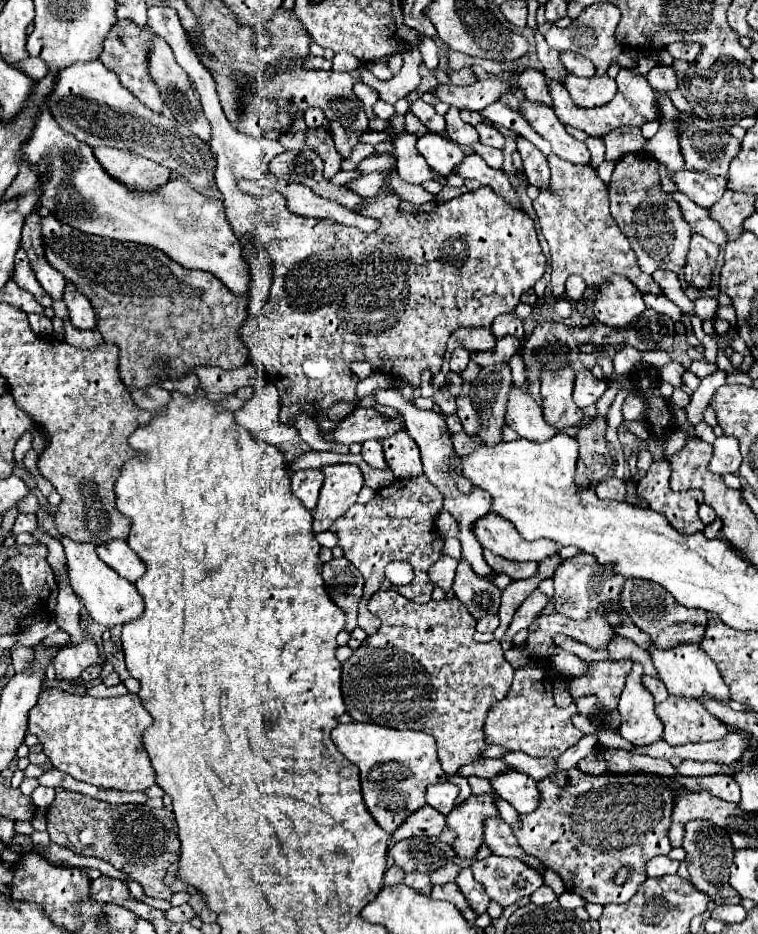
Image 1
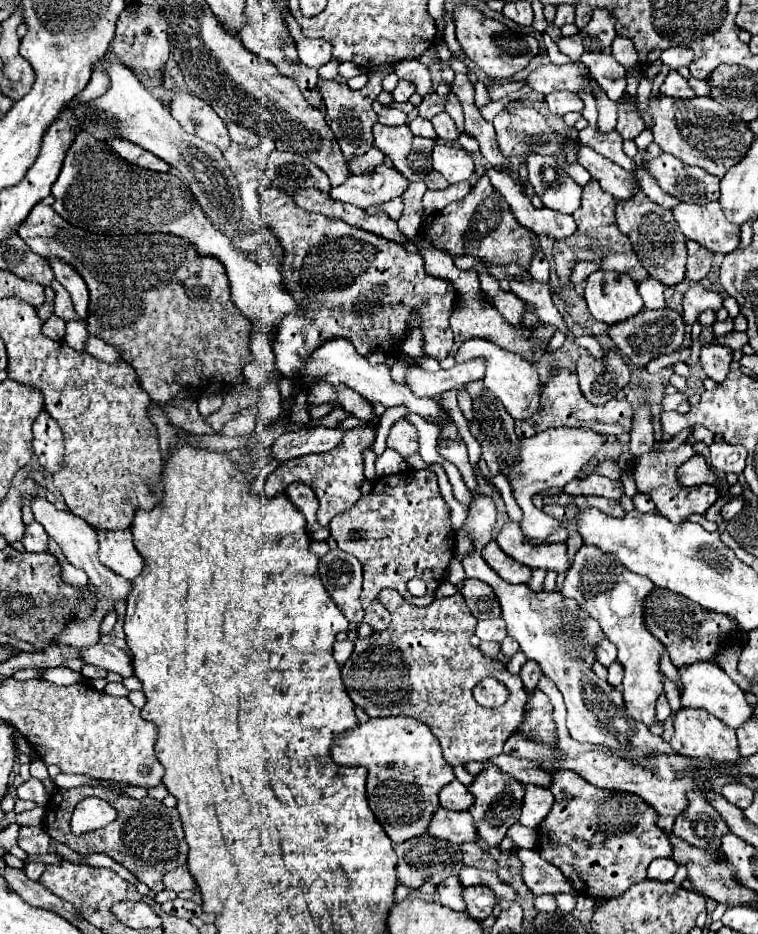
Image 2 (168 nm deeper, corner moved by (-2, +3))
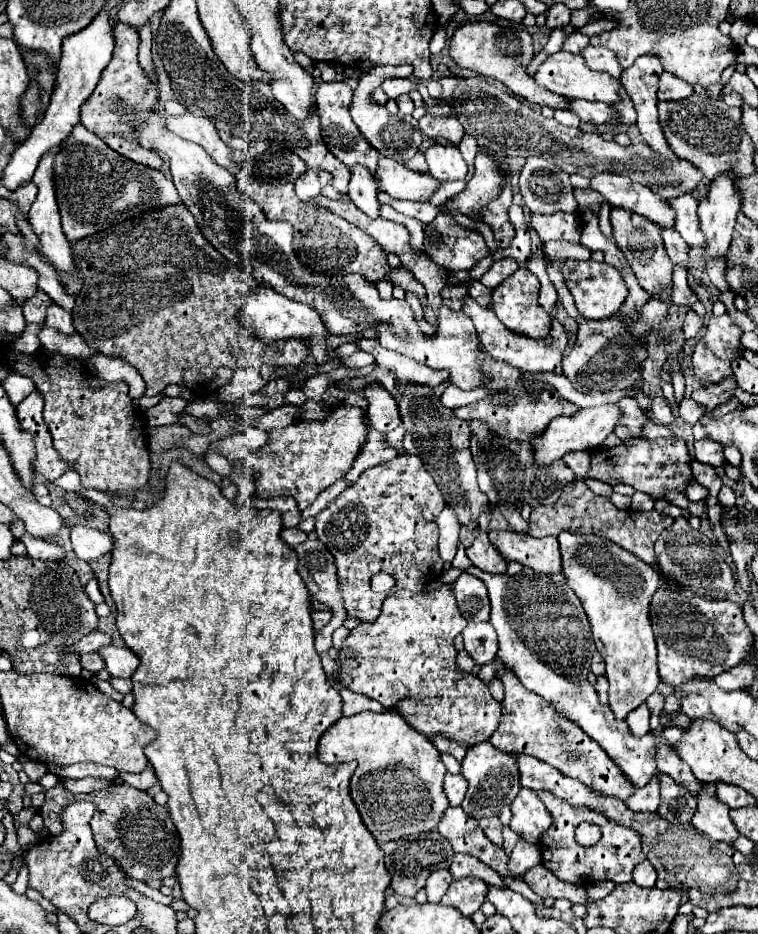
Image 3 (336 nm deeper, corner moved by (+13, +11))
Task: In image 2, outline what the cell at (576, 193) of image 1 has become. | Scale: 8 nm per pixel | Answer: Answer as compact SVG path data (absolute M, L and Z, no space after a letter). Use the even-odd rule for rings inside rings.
M591 179L585 187L583 187L583 199L581 199L581 207L573 213L575 223L577 223L577 231L563 239L563 241L555 241L553 245L553 259L555 259L555 273L559 277L559 285L565 287L569 283L571 277L571 269L573 265L577 265L579 261L593 261L599 265L599 269L603 271L619 271L619 273L627 273L633 281L641 283L645 279L649 279L651 275L647 273L647 269L641 265L641 261L637 259L637 255L631 249L631 243L627 241L627 235L619 233L617 225L615 225L615 197L611 197L611 193L605 193L599 183L595 179Z

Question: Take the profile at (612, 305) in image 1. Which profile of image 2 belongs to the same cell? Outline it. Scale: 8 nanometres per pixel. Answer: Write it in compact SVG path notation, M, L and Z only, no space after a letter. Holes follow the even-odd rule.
M595 271L585 285L585 301L591 315L607 325L625 321L643 309L637 283L627 273Z

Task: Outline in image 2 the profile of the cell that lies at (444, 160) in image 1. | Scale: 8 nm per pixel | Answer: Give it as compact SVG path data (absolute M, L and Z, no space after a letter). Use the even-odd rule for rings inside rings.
M435 141L431 157L433 157L433 169L439 171L449 183L467 181L473 173L473 159L461 147Z

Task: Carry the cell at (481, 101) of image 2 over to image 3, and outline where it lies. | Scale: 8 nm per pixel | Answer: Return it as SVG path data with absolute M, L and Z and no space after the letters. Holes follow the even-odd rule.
M386 65L386 67L376 67L376 69L370 69L370 71L362 73L362 77L358 81L358 87L352 95L352 103L350 103L350 115L352 115L354 123L358 125L358 129L362 131L362 135L368 139L368 143L372 147L376 147L380 151L380 155L396 159L396 161L406 161L406 159L414 157L414 153L418 151L418 147L422 143L422 135L410 123L406 123L404 119L400 119L396 115L390 115L386 107L372 101L370 93L376 87L380 87L386 79L392 79L392 77L411 79L413 77L412 71L413 67L411 65L404 65L404 67L388 67Z

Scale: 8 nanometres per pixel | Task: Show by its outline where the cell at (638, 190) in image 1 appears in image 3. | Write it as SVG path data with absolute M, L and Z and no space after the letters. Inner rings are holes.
M612 209L610 221L612 221L616 245L624 253L626 261L632 265L640 285L648 293L664 291L672 283L672 261L668 261L668 255L660 241L660 231L656 229L656 225L652 225L652 221L648 221L646 217L636 217L632 213L624 213L624 209Z

